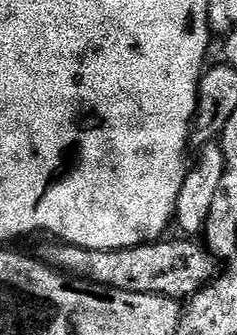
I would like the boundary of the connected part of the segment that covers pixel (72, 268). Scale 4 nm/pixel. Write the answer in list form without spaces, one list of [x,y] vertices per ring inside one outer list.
[[[186,236],[177,237],[119,250],[93,250],[83,246],[54,244],[58,246],[44,247],[40,258],[47,266],[52,266],[71,278],[95,282],[98,286],[116,288],[120,292],[140,292],[189,300],[214,281],[220,266],[219,263],[218,266],[214,263],[215,255],[201,241],[191,240]]]

